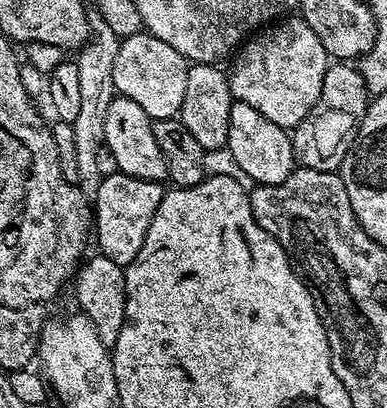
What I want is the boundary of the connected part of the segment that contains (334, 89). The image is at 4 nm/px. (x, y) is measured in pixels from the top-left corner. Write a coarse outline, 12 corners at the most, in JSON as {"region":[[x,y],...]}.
{"region":[[328,65],[294,127],[300,165],[338,171],[367,111],[358,67]]}

